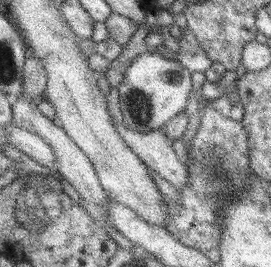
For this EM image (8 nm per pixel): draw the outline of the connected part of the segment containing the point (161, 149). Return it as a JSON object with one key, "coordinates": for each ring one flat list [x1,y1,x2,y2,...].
{"coordinates":[[112,88,107,98,115,125,127,145,130,145,149,168,170,185,177,190,186,189,190,181,189,166,174,152,171,138,163,130,152,132,130,130,123,119,121,94,118,88]]}

